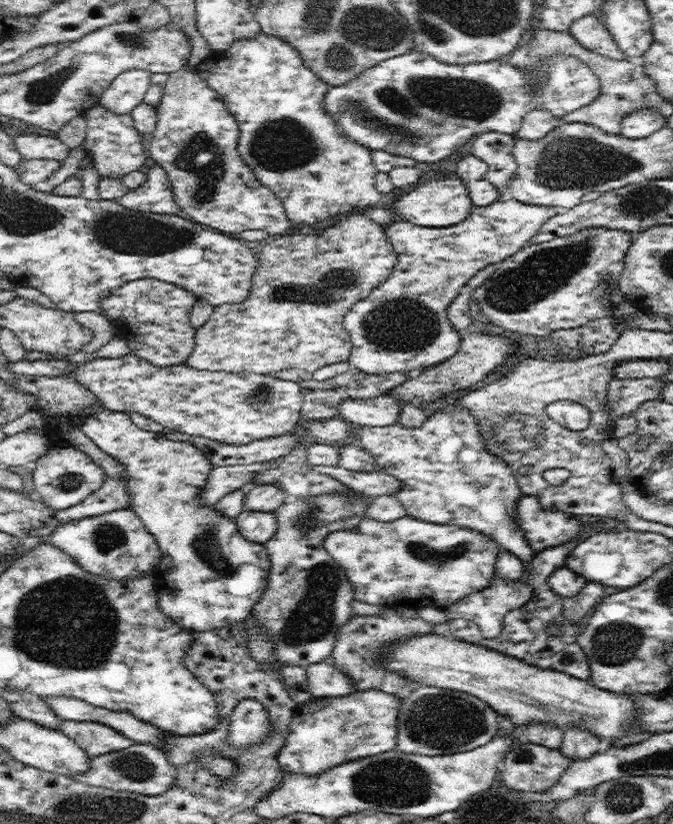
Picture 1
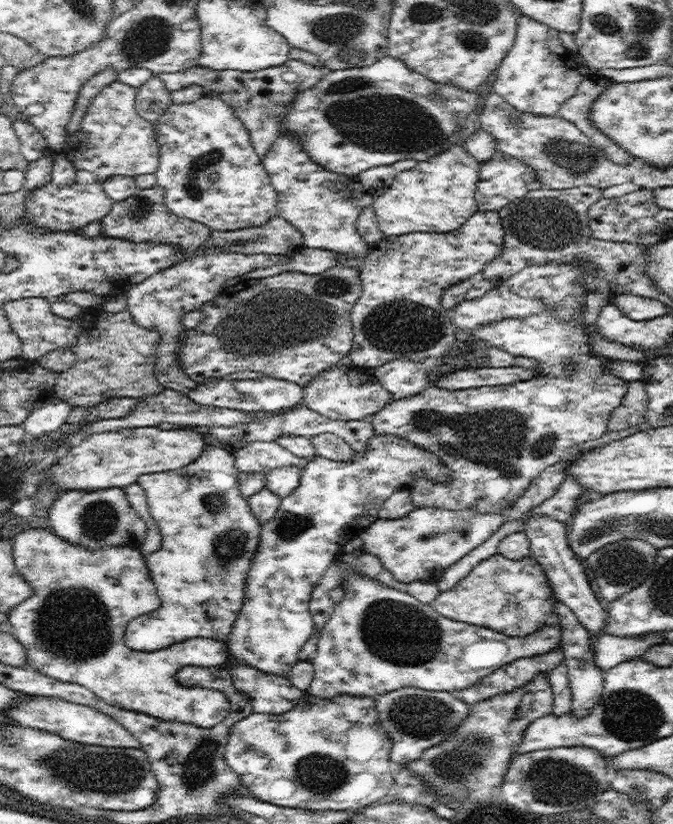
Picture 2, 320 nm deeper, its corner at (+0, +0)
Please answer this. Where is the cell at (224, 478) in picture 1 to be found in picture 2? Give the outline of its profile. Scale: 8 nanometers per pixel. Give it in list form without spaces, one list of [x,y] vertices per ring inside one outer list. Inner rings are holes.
[[[252,441],[239,448],[235,455],[235,465],[239,472],[265,472],[273,468],[302,467],[308,459],[300,458],[282,448],[276,441]]]

